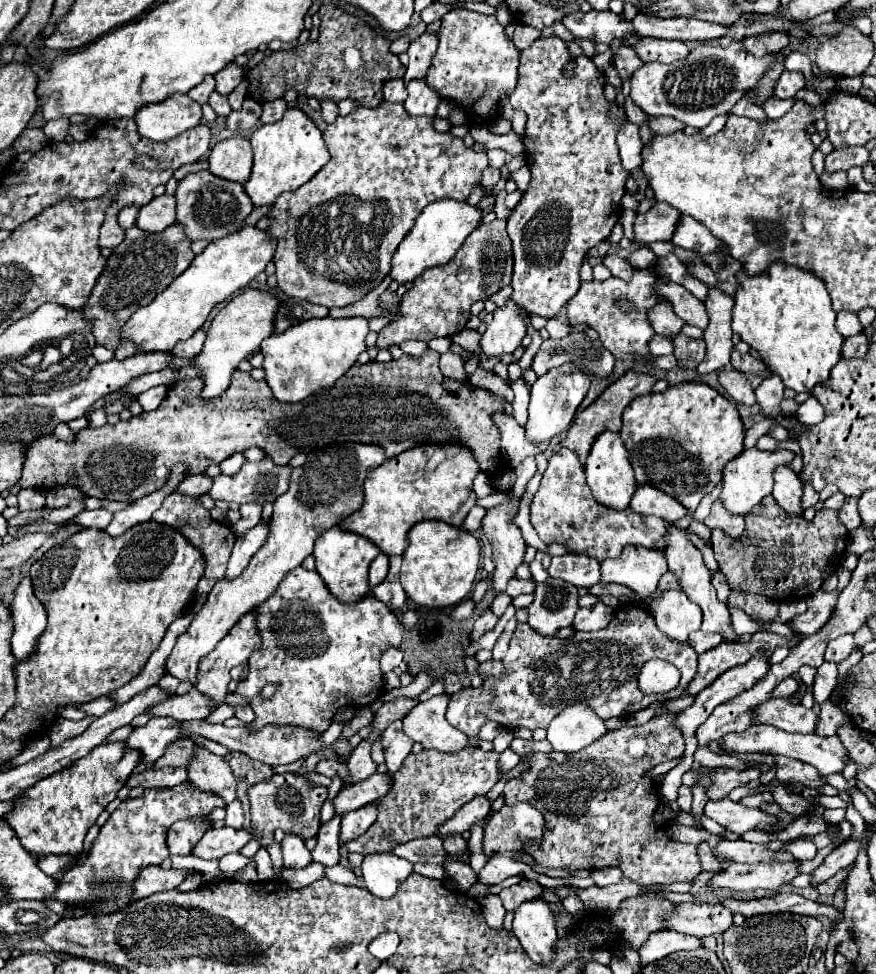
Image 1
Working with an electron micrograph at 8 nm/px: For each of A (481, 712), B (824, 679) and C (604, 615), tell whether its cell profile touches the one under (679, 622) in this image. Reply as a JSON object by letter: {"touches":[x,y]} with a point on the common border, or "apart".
{"A":{"touches":[666,633]},"B":"apart","C":"apart"}

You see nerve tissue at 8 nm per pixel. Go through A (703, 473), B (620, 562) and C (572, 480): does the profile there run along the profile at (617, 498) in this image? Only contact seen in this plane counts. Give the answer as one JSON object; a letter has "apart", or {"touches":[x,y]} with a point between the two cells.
{"A":{"touches":[628,458]},"B":"apart","C":{"touches":[594,497]}}

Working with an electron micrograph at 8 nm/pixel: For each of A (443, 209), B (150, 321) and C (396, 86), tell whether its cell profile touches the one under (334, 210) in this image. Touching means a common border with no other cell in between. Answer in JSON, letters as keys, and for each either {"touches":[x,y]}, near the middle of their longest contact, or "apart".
{"A":{"touches":[414,223]},"B":{"touches":[273,241]},"C":{"touches":[393,102]}}

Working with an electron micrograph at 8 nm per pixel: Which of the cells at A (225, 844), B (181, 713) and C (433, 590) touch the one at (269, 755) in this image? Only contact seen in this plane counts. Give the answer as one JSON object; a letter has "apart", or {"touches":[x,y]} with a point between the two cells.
{"A":"apart","B":{"touches":[192,719]},"C":"apart"}

